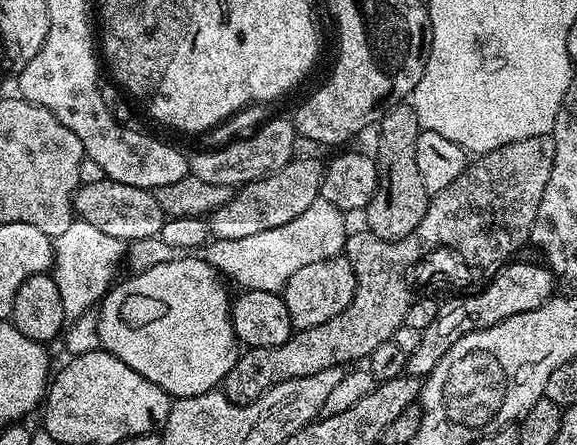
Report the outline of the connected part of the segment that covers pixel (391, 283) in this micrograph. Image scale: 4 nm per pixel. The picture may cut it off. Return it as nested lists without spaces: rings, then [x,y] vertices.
[[[553,135],[520,138],[520,142],[508,142],[496,150],[481,153],[477,158],[471,159],[460,178],[452,182],[452,186],[444,186],[444,190],[433,193],[424,218],[420,218],[420,226],[416,226],[416,230],[412,230],[408,238],[381,240],[368,230],[351,231],[346,238],[344,255],[352,262],[352,270],[356,274],[356,294],[348,310],[340,310],[336,318],[320,326],[297,329],[288,338],[288,342],[280,346],[246,348],[222,380],[221,387],[226,397],[236,404],[245,404],[260,398],[269,388],[285,380],[304,378],[308,374],[316,374],[329,368],[365,361],[374,353],[376,346],[394,339],[396,330],[400,330],[400,326],[406,322],[408,310],[412,310],[412,302],[416,302],[421,296],[438,294],[441,288],[485,288],[517,257],[514,255],[522,247],[527,247],[530,231],[536,222],[540,198],[544,194],[544,186],[548,186],[548,178],[552,174],[553,161]]]

